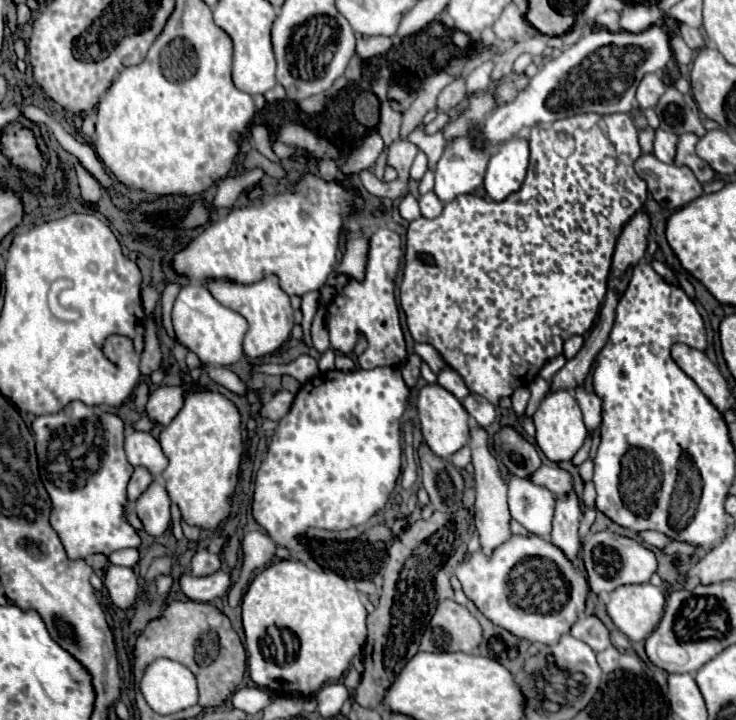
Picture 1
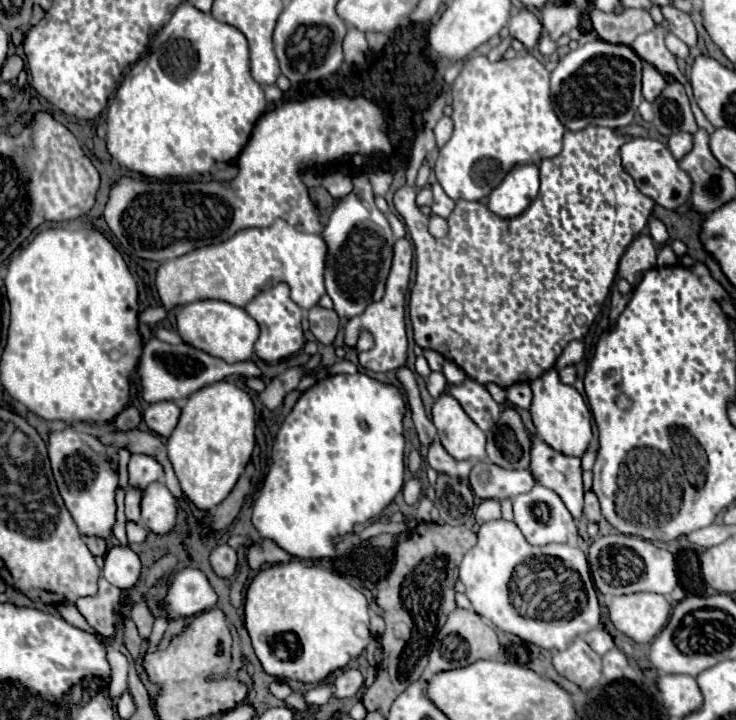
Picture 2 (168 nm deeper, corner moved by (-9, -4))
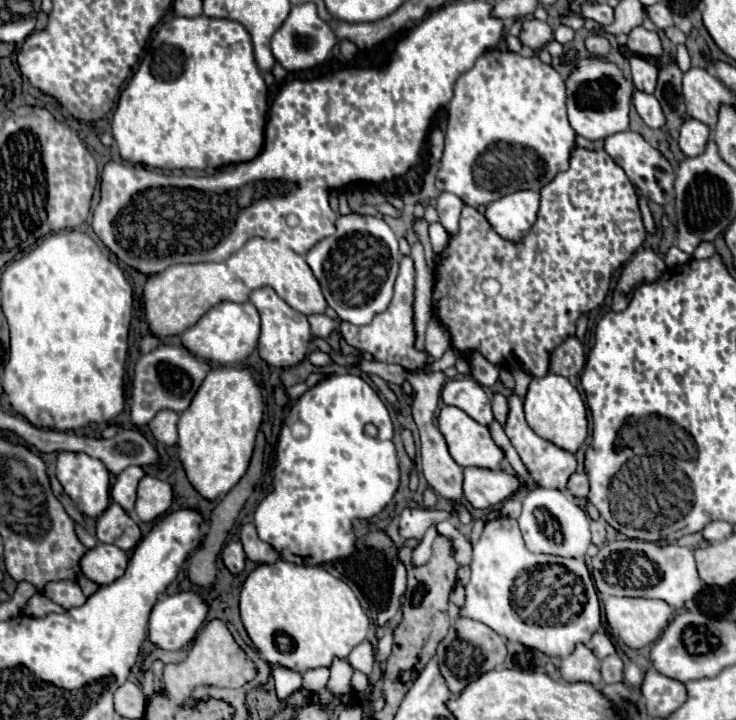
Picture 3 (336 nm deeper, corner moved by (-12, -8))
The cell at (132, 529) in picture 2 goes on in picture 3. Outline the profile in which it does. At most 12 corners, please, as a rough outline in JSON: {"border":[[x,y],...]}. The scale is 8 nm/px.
{"border":[[98,542],[80,558],[82,574],[110,584],[128,566],[126,552]]}

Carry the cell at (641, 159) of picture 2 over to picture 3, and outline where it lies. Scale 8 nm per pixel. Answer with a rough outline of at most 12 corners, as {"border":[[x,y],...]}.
{"border":[[638,132],[606,136],[604,150],[644,196],[674,200],[674,170]]}

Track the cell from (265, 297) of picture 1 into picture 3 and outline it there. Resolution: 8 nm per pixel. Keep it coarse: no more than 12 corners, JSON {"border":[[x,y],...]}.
{"border":[[272,288],[250,294],[262,330],[258,352],[276,368],[304,360],[306,316]]}

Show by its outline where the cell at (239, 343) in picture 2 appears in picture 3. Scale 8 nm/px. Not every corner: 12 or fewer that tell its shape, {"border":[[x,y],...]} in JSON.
{"border":[[220,302],[180,338],[200,360],[236,364],[260,336],[252,302]]}

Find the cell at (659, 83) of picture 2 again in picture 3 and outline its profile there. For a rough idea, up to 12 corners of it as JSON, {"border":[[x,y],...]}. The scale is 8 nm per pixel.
{"border":[[630,56],[636,90],[652,94],[658,66],[642,56]]}

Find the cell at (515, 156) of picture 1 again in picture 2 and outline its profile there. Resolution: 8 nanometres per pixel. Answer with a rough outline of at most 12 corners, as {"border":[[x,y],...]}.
{"border":[[517,164],[489,196],[501,218],[539,194],[537,164]]}

